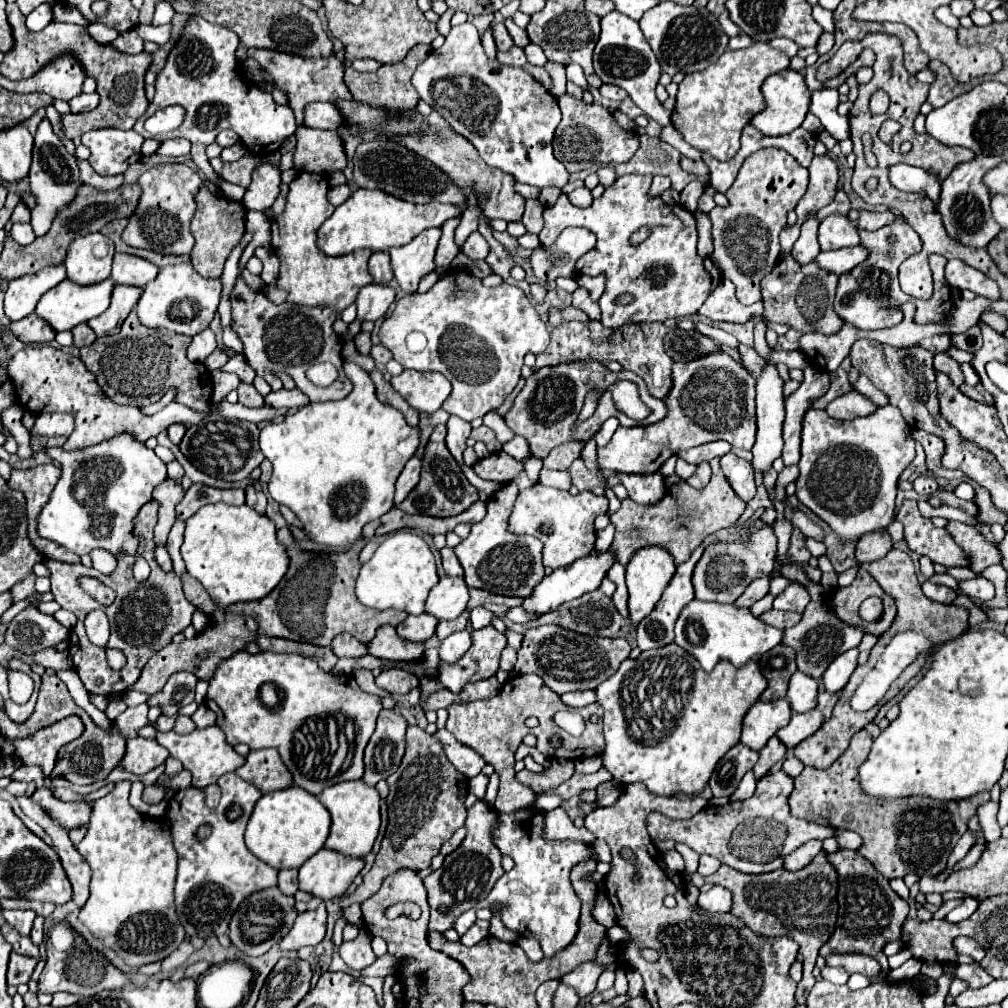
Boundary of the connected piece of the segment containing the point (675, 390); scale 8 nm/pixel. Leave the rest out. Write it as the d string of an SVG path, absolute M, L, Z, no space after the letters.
M714 352L692 362L676 362L672 366L672 388L664 398L666 416L648 426L618 426L610 444L597 449L604 476L618 472L650 474L660 470L668 456L712 440L726 440L736 448L750 450L754 446L754 384L756 380L750 372L726 352Z

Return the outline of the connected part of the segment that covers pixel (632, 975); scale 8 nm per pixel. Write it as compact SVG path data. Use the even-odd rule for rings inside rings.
M630 970L628 974L628 996L640 996L644 992L644 982L642 982L642 976L636 972L636 970Z

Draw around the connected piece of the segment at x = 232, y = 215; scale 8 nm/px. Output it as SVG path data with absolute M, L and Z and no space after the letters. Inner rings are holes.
M202 186L202 192L198 194L198 212L190 226L190 230L194 232L194 238L196 238L190 258L192 258L194 270L198 274L202 274L204 278L214 278L214 280L222 274L228 254L234 250L234 246L240 242L240 238L244 234L244 216L246 216L246 210L240 202L228 200L222 196L212 196L206 190L206 186Z

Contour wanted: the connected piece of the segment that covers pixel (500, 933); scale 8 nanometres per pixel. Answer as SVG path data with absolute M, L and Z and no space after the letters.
M495 906L491 909L494 912L494 918L490 919L489 935L498 938L504 942L516 942L519 934L512 930L508 930L500 920L499 907Z

